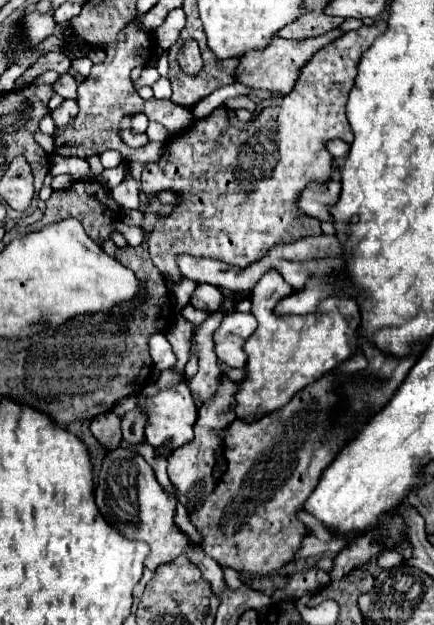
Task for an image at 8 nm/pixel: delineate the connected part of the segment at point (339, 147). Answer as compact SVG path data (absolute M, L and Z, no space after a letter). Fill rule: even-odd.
M329 140L329 142L325 142L325 148L327 148L327 152L329 152L333 158L345 156L345 154L349 152L349 144L345 144L343 140Z

